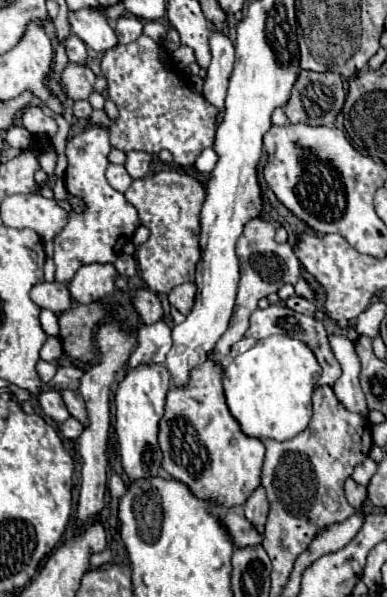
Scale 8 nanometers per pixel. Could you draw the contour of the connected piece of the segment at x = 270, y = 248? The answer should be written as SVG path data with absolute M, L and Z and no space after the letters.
M262 217L250 219L244 225L244 231L242 231L242 235L240 235L240 239L236 243L236 253L240 257L240 275L242 277L240 277L240 285L238 285L238 299L236 299L234 315L230 319L230 327L220 337L220 341L214 347L214 353L212 353L212 361L218 363L218 365L222 363L224 353L230 353L230 347L236 341L240 341L244 337L244 333L248 331L248 327L250 327L250 315L258 309L258 301L262 297L268 297L270 293L276 293L286 283L296 285L296 281L302 275L300 261L296 259L292 247L288 243L278 245L274 241L274 227L268 221L264 221Z

